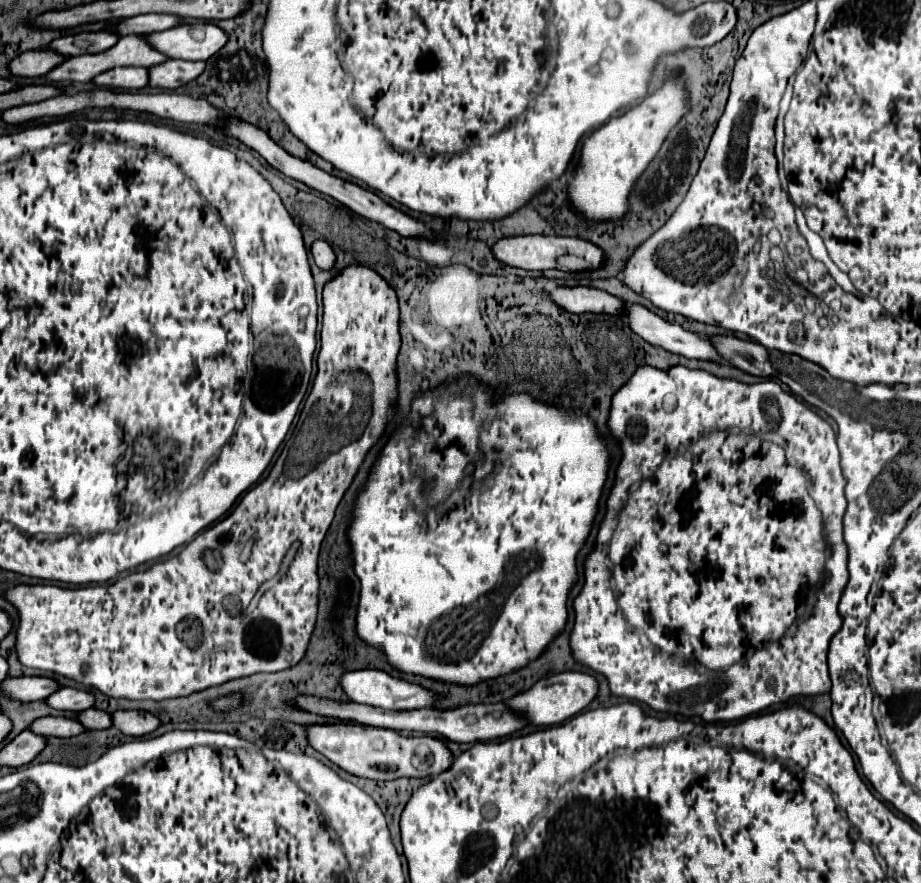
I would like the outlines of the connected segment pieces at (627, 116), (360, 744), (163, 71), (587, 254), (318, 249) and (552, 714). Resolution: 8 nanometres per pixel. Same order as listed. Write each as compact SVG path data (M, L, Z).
M670 80L658 92L646 96L638 106L598 128L582 146L580 166L570 180L570 200L576 212L598 220L618 220L628 210L628 192L634 180L658 154L670 128L684 116L684 88Z
M308 724L306 738L314 750L324 754L330 762L340 766L342 770L372 778L372 780L396 780L402 776L408 778L426 778L444 772L450 766L450 750L444 742L420 736L420 738L406 738L394 730L362 726L362 724Z
M166 60L148 70L148 86L174 90L182 84L194 80L204 70L204 62L186 62L186 60Z
M510 236L510 238L500 238L490 246L492 256L514 268L524 268L524 270L548 270L548 268L558 268L558 270L594 270L602 264L604 254L598 246L592 242L580 240L580 238L562 238L562 236Z
M314 240L310 252L312 252L314 262L318 264L318 268L328 270L328 268L334 266L336 258L334 258L334 252L332 252L332 248L330 248L330 244L326 240Z
M562 672L550 678L538 680L532 688L504 700L504 704L508 704L508 708L516 708L516 712L524 712L524 716L528 714L528 724L552 726L552 724L562 724L564 720L582 712L596 696L596 690L598 690L598 684L590 674Z

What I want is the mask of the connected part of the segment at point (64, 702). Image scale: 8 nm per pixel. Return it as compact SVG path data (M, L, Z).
M60 688L60 690L52 692L52 696L48 696L48 700L44 700L44 702L56 710L82 712L82 710L92 708L94 696L84 690L76 690L76 688Z

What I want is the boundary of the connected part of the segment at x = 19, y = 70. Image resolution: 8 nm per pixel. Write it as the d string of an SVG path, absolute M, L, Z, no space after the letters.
M32 50L32 52L22 52L22 56L16 56L12 64L8 64L8 70L12 76L18 78L34 78L34 76L44 76L62 60L64 56L52 50Z

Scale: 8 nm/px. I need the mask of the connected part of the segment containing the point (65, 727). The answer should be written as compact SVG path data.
M52 716L34 720L28 726L28 730L36 732L38 736L44 736L44 738L48 738L48 736L66 738L66 736L76 736L76 734L84 732L84 728L80 726L78 720L72 720L72 718L52 718Z

